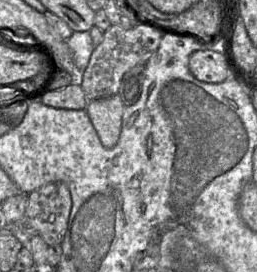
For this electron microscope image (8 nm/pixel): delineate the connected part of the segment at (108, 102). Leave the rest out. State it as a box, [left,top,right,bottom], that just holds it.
[85,94,124,149]

